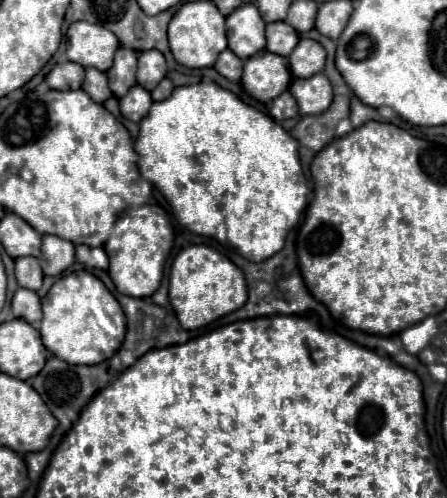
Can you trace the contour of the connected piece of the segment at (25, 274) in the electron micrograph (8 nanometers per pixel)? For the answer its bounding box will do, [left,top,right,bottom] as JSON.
[16,256,42,290]

